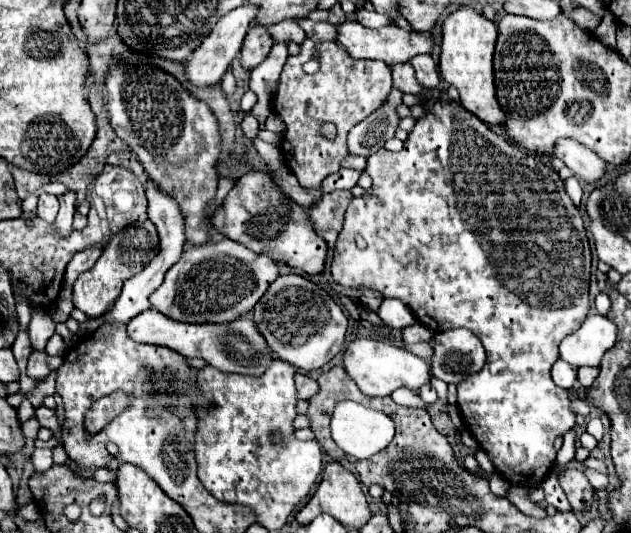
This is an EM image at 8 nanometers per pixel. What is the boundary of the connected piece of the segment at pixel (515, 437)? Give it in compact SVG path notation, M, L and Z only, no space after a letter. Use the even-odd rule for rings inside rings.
M424 98L428 114L416 120L416 126L408 134L408 140L404 142L404 148L400 152L376 152L368 158L366 174L372 178L372 190L366 198L354 198L352 204L346 210L344 228L336 242L334 262L332 262L332 278L344 288L370 288L380 292L384 298L398 298L402 300L416 316L416 320L424 326L428 326L432 332L440 330L452 330L452 328L466 328L474 332L488 354L488 364L474 374L472 378L466 378L462 384L458 384L458 408L462 412L464 426L468 432L476 438L478 446L488 454L494 468L514 486L534 488L544 482L544 478L550 474L550 468L556 460L554 440L556 436L562 436L566 430L576 426L576 414L570 408L570 392L554 386L550 378L550 368L558 360L558 344L564 336L578 330L588 314L588 284L590 284L590 244L584 230L584 220L578 212L578 208L572 204L570 196L564 190L564 184L556 170L546 166L538 160L538 156L528 154L526 150L518 148L516 144L508 142L504 136L494 134L482 120L478 120L474 114L464 110L462 106L452 106L446 102L440 102L438 98ZM554 300L568 300L566 308L552 308Z

